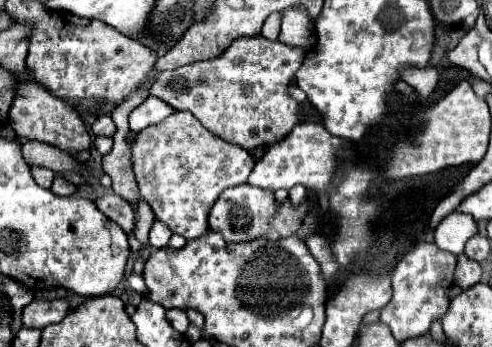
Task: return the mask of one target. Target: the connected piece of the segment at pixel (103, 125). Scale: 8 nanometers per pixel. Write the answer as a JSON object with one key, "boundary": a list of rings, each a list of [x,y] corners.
{"boundary":[[[102,115],[102,117],[98,117],[98,119],[94,121],[92,131],[94,131],[96,135],[114,137],[114,133],[116,133],[116,125],[114,125],[114,121],[112,121],[108,115]]]}

